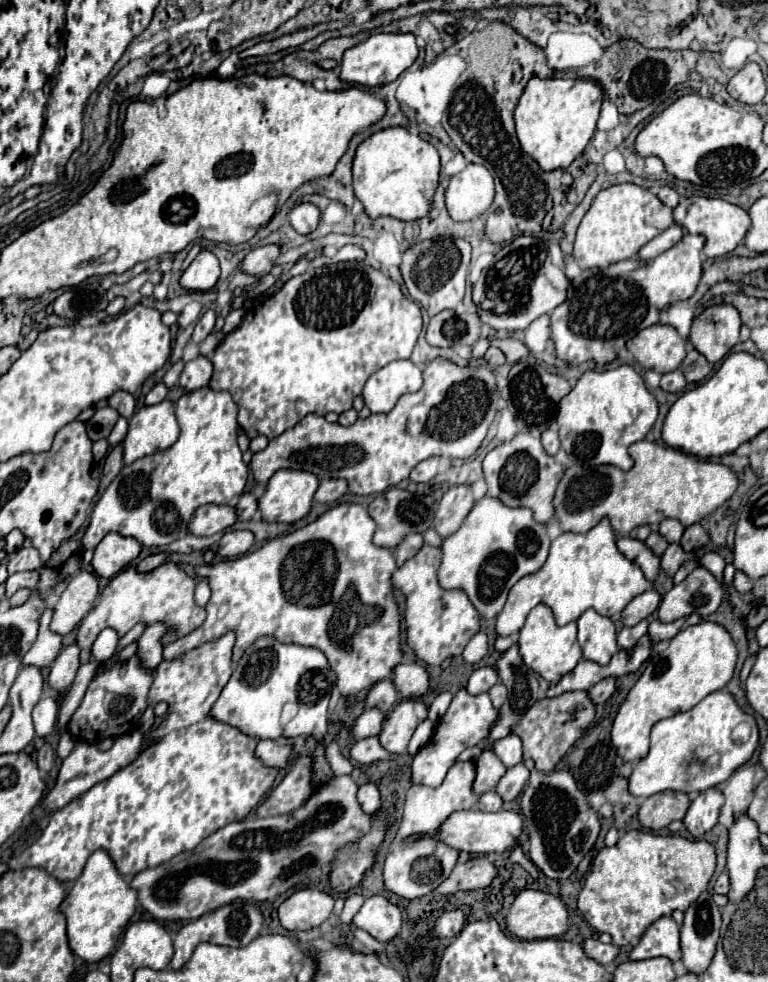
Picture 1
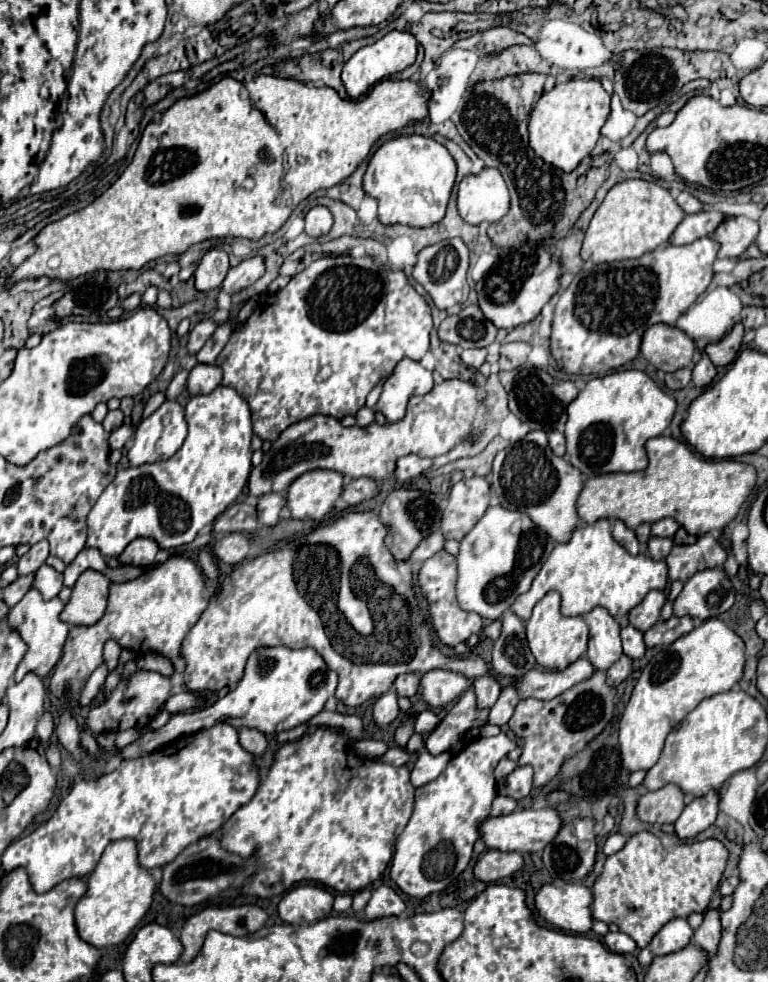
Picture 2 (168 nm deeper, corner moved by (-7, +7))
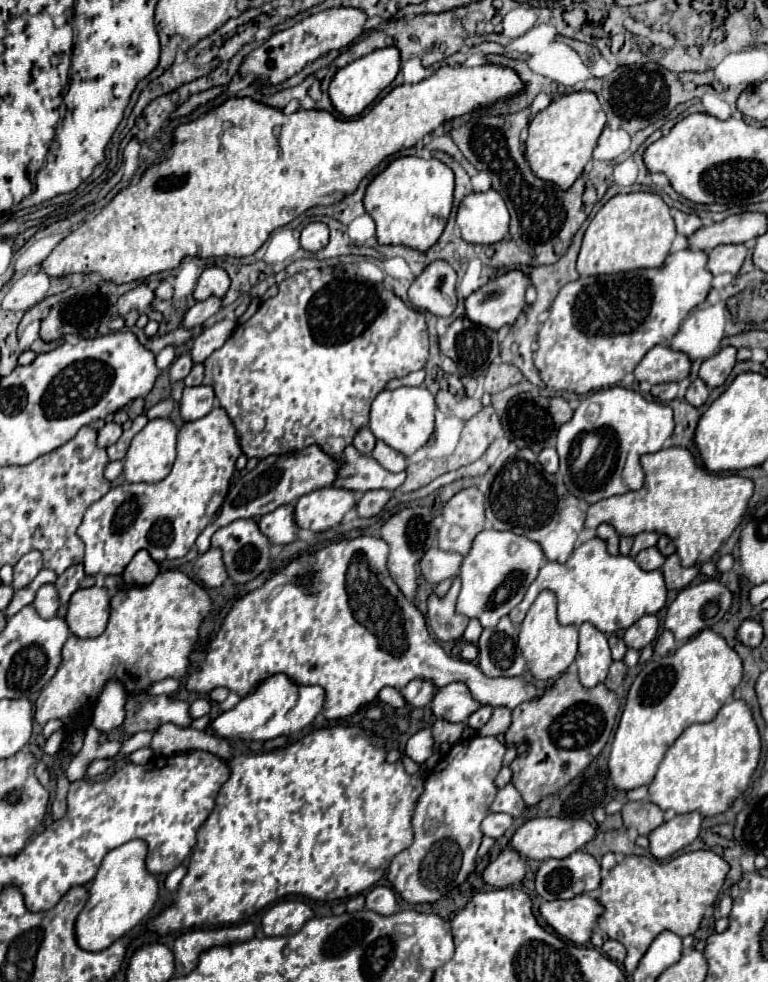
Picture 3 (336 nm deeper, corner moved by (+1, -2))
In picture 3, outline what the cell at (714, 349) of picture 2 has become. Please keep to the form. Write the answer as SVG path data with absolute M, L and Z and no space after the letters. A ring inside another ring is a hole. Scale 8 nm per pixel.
M726 346L718 354L702 362L700 378L706 382L708 388L718 388L726 382L734 364L736 364L736 350L732 346Z

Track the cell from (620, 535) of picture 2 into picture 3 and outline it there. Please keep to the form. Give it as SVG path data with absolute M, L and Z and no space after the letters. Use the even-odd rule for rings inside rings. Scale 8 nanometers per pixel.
M600 524L596 528L596 536L608 544L610 554L618 554L618 532L610 524Z

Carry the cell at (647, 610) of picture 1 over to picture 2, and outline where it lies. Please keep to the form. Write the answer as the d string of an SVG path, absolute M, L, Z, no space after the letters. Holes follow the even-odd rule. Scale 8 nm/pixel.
M650 591L650 593L642 599L642 603L638 603L638 605L628 613L630 625L636 627L636 629L640 629L640 631L650 629L650 627L658 621L664 603L666 603L664 591Z

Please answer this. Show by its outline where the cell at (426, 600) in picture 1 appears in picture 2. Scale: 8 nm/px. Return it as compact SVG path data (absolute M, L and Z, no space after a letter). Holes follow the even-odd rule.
M442 549L434 557L426 559L422 563L422 567L420 567L418 583L420 583L422 595L428 601L430 621L432 621L432 627L434 627L434 631L436 631L436 635L438 635L442 645L456 647L458 643L468 641L470 635L482 633L484 619L478 613L470 613L470 611L464 611L464 609L458 607L456 591L454 591L454 585L456 585L456 559L454 559L454 555L450 555L448 551Z

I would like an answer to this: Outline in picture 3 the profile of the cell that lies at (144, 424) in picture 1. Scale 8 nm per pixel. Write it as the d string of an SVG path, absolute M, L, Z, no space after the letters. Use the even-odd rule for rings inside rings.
M158 418L150 420L142 432L138 432L132 438L132 444L128 448L128 454L124 458L124 478L130 484L136 482L160 482L170 474L174 458L176 458L176 436L178 428L172 424L170 418Z

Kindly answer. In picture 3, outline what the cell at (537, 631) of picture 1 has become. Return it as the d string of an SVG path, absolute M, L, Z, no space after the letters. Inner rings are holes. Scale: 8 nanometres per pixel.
M542 590L532 608L528 610L522 630L518 636L518 649L520 649L530 674L536 680L554 680L574 662L578 648L578 628L576 626L562 626L556 620L556 596L552 590Z

